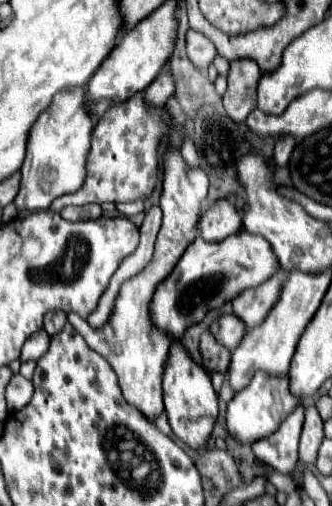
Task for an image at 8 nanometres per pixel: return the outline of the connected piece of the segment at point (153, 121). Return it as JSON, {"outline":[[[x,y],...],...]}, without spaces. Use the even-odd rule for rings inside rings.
{"outline":[[[137,93],[129,101],[111,107],[93,127],[91,149],[87,155],[87,177],[79,191],[61,195],[51,209],[59,211],[67,205],[87,205],[105,201],[137,201],[149,199],[157,179],[157,143],[169,129],[169,117],[161,111],[149,111],[143,95]]]}

